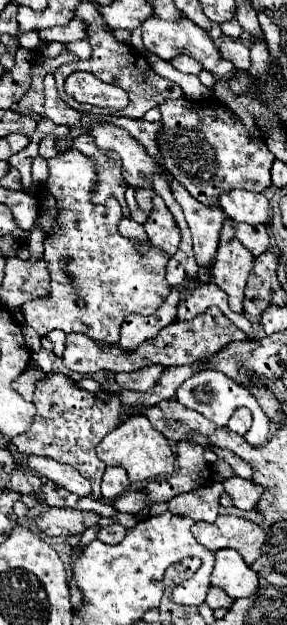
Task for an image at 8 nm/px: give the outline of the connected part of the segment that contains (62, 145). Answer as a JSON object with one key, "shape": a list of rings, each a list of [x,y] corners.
{"shape":[[[46,75],[44,77],[44,95],[46,95],[46,103],[44,103],[44,111],[46,111],[46,117],[50,121],[54,121],[56,125],[64,125],[68,127],[68,135],[66,137],[60,137],[56,141],[56,149],[60,153],[66,153],[72,145],[72,141],[82,135],[82,123],[80,123],[80,113],[72,107],[68,107],[56,93],[56,85],[54,85],[54,75]]]}

